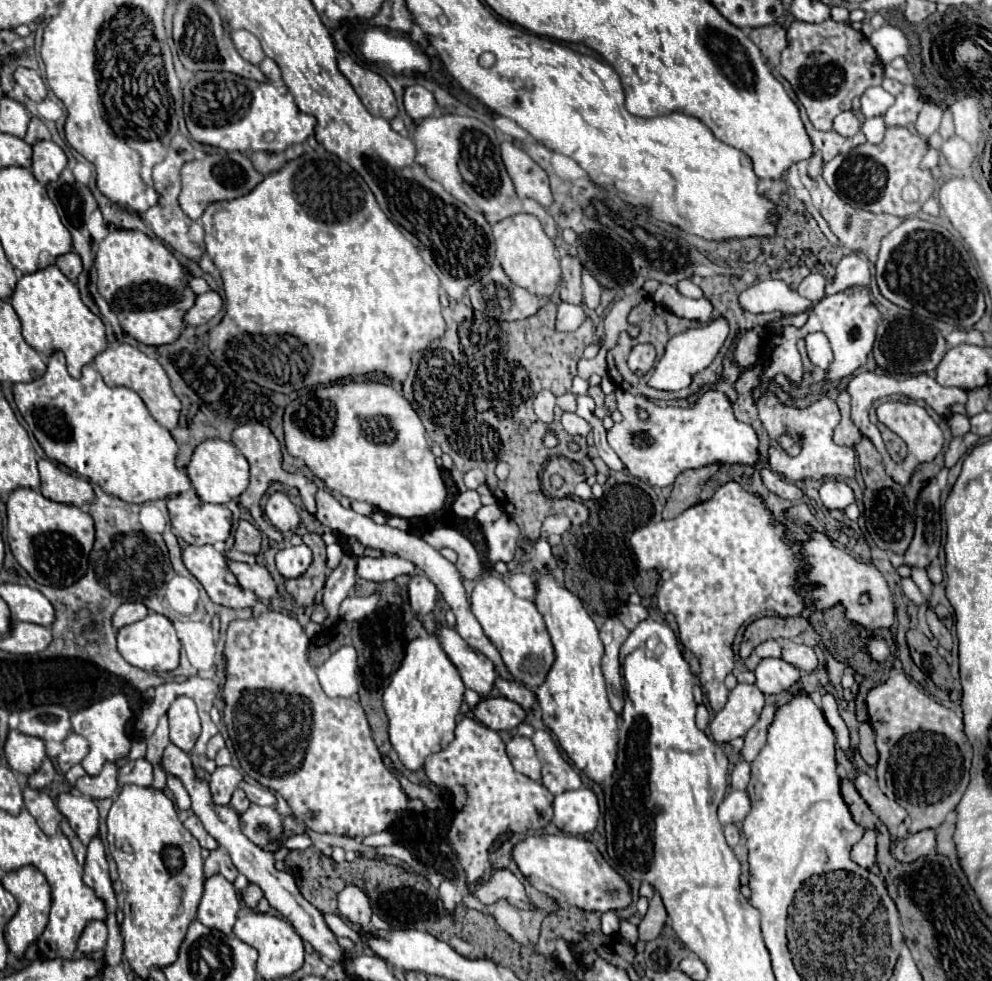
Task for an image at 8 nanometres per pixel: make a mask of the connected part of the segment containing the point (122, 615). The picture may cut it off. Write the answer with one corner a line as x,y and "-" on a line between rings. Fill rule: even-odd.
123,603
113,615
113,627
121,629
121,627
125,627
129,623
141,621
147,613
149,613
149,609
143,603

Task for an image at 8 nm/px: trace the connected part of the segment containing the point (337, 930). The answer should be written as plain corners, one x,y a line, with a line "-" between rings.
325,915
325,923
327,927
337,935
337,937
349,937
351,941
357,941
357,933
353,931
353,927
345,925
339,915

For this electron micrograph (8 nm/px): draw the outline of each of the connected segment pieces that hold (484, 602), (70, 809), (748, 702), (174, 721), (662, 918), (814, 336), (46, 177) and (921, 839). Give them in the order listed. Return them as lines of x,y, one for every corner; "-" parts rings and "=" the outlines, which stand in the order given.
487,575
477,581
473,593
471,593
471,611
481,623
485,635
491,639
495,647
503,653
503,661
509,669
509,673
527,685
531,691
535,691
543,681
545,675
555,659
553,645
549,639
549,633
543,623
543,615
537,611
535,603
529,599
517,597
503,579
=
59,793
55,803
57,809
67,817
71,829
79,835
81,843
87,845
89,839
95,837
99,831
99,811
95,803
87,797
79,797
73,793
=
739,683
731,693
727,705
715,713
709,723
711,735
717,743
743,737
759,719
765,705
765,695
753,683
=
181,695
173,701
173,705
167,711
169,717
169,735
171,741
183,749
185,753
189,753
199,737
201,725
199,725
199,715
197,715
197,707
193,703
193,699
=
655,893
655,897
649,901
649,911
639,923
639,941
653,941
661,933
665,921
667,921
667,911
661,903
661,895
=
813,331
809,335
805,335
805,347
807,347
807,355
809,361
817,367
821,367
823,371
829,369
829,363
833,361
833,353
829,347
829,341
825,339
825,335
821,331
=
37,141
33,145
33,165
31,171
41,185
47,185
59,177
65,169
67,157
63,149
53,141
=
923,829
915,835
909,835
907,839
897,839
893,855
903,863
911,863
935,849
937,849
937,831

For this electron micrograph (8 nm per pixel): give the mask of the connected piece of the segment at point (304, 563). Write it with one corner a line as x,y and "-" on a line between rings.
307,545
299,547
285,547
275,557
277,569
285,579
295,579
305,573
305,569
311,565
311,549

